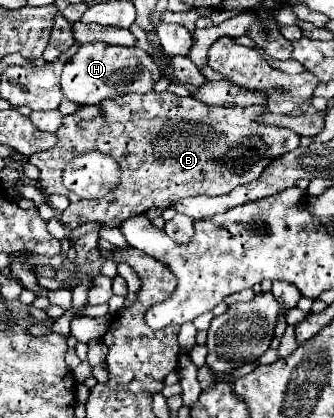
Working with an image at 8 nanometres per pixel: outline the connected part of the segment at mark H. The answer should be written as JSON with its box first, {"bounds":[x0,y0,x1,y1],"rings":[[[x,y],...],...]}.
{"bounds":[61,43,161,105],"rings":[[[85,43],[65,63],[61,73],[61,93],[77,105],[97,105],[125,93],[149,93],[161,79],[157,61],[139,47],[119,47],[105,43]]]}

